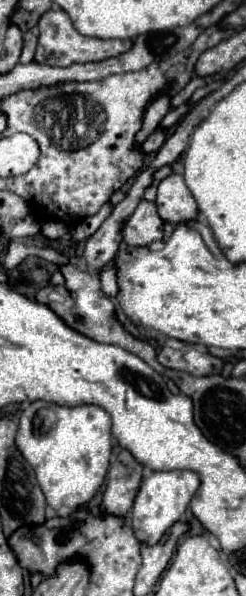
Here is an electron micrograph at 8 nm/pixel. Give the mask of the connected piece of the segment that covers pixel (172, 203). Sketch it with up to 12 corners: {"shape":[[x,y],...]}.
{"shape":[[180,174],[160,182],[156,206],[164,222],[198,218],[196,200]]}

